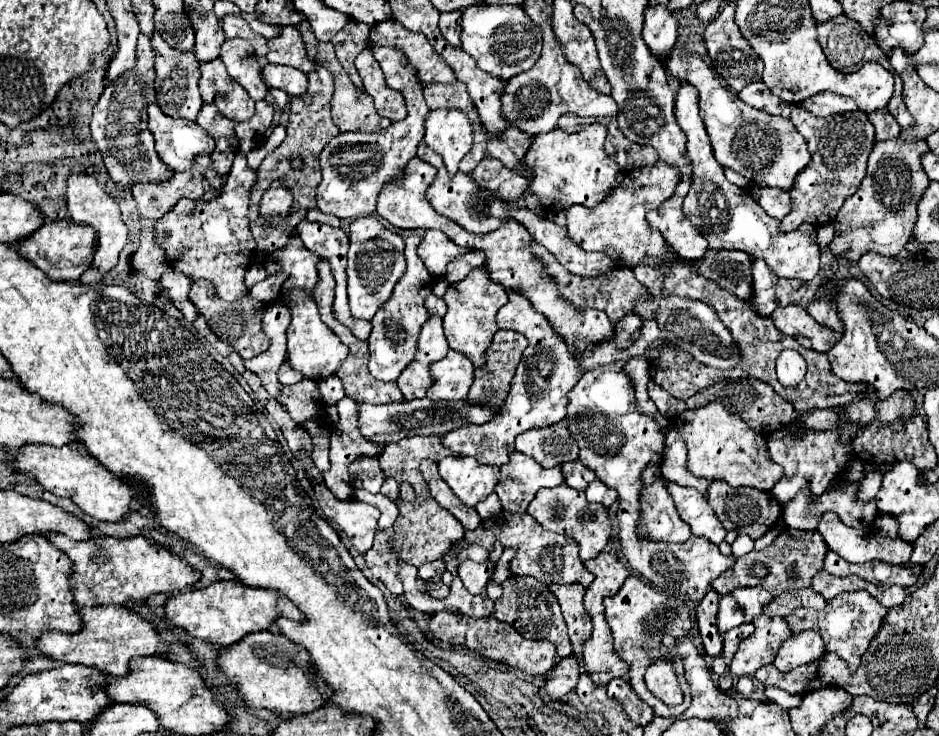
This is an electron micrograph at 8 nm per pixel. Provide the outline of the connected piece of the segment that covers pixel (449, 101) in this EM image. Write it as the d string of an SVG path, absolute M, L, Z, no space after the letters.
M456 81L454 85L428 85L424 89L424 97L426 97L426 103L430 109L460 109L460 111L464 111L468 115L468 119L472 121L476 139L484 131L480 117L476 113L476 107L466 93L464 83Z

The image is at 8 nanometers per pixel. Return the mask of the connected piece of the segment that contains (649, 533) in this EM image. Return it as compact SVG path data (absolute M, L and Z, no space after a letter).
M656 481L640 493L640 519L638 537L648 541L672 541L684 543L692 531L688 523L676 511L672 495L664 481Z

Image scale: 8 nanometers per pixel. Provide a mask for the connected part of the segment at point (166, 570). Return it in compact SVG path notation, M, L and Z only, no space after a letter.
M44 533L44 537L56 545L72 561L70 591L78 607L96 607L108 603L142 601L152 593L180 591L200 579L200 571L186 565L178 555L172 555L166 547L144 535L116 539L116 537L92 537L88 541L72 541L60 533Z

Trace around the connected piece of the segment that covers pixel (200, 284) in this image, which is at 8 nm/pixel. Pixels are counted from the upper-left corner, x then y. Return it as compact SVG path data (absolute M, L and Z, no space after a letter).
M196 279L190 287L190 293L188 293L188 299L192 301L192 305L196 305L198 313L208 321L208 327L218 335L218 339L222 339L224 343L232 345L242 359L250 359L262 351L266 351L268 347L268 339L266 335L262 333L262 325L260 325L260 319L262 319L262 313L266 309L264 303L260 301L254 301L250 299L248 295L242 297L240 301L236 303L228 303L224 299L220 299L216 293L214 293L214 287L210 281L204 281L204 279Z

